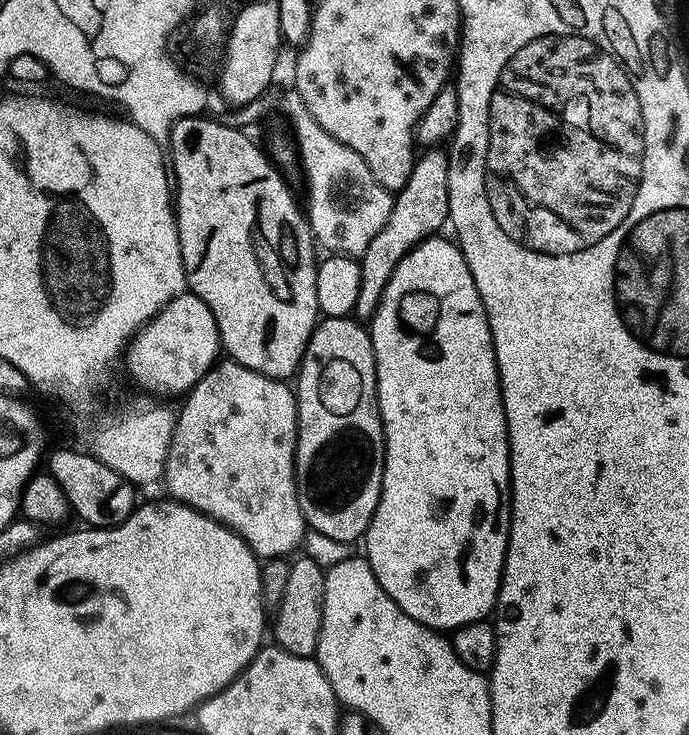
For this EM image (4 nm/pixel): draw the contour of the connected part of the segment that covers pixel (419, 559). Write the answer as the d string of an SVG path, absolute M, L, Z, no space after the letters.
M440 234L428 237L398 262L370 321L372 349L376 355L376 401L380 404L380 420L384 423L384 473L380 501L362 537L362 552L370 562L374 578L378 578L382 590L386 590L386 594L390 594L392 601L410 614L410 618L428 628L455 630L470 622L488 620L493 615L500 593L504 555L508 549L508 527L512 521L512 471L508 461L508 423L504 417L496 351L492 345L486 310L482 306L478 286L474 286L470 266L466 266L466 258L451 239L443 240L442 237Z

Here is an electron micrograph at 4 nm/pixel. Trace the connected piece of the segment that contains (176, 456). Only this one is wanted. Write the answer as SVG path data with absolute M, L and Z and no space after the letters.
M230 358L225 359L225 361L217 361L216 364L211 366L199 382L192 387L191 391L185 395L182 410L177 413L173 423L172 442L164 461L162 482L166 484L169 491L167 493L171 499L207 514L213 520L227 525L232 531L243 537L257 559L267 560L275 557L285 557L291 555L289 553L292 551L292 553L295 553L301 547L308 532L304 515L301 512L301 504L297 498L295 476L297 406L295 391L285 381L270 379L266 375L258 374L257 371L252 371Z

